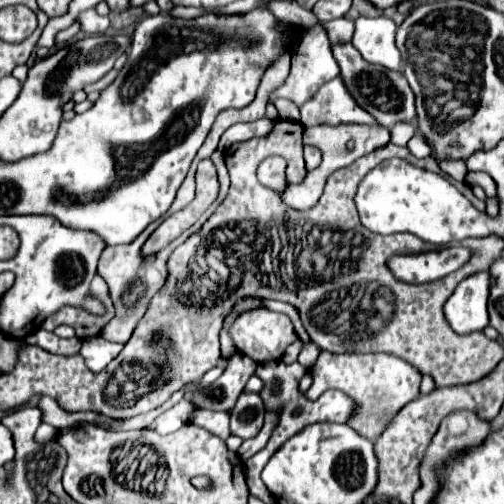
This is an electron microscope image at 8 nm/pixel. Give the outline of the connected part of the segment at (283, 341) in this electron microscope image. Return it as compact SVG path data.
M256 309L256 311L250 311L250 313L240 315L234 321L232 329L230 329L230 337L232 337L234 345L236 345L236 349L242 355L254 359L256 363L268 363L268 361L282 359L286 347L298 339L296 333L294 333L292 321L286 315L274 313L270 309Z

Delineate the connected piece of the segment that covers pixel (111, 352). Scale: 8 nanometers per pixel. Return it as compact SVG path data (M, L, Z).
M98 335L98 337L88 337L82 341L80 355L86 359L86 365L92 371L102 371L122 351L122 347L124 345L110 343Z

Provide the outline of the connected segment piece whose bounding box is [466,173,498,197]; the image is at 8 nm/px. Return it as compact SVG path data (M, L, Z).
M468 173L466 175L466 183L476 183L486 191L488 197L498 197L496 195L496 183L488 173Z

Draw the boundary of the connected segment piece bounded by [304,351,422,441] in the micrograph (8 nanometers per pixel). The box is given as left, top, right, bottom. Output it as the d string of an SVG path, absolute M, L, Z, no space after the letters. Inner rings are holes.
M320 351L316 363L312 369L312 385L304 393L306 399L314 401L318 395L322 395L326 389L340 389L344 391L356 405L354 417L346 421L356 433L362 437L376 441L380 433L384 433L386 425L394 419L394 415L408 405L410 401L420 397L420 381L422 375L418 369L414 369L410 363L404 359L398 359L394 355L386 353L376 353L376 355L366 355L366 353L330 353L330 351Z

